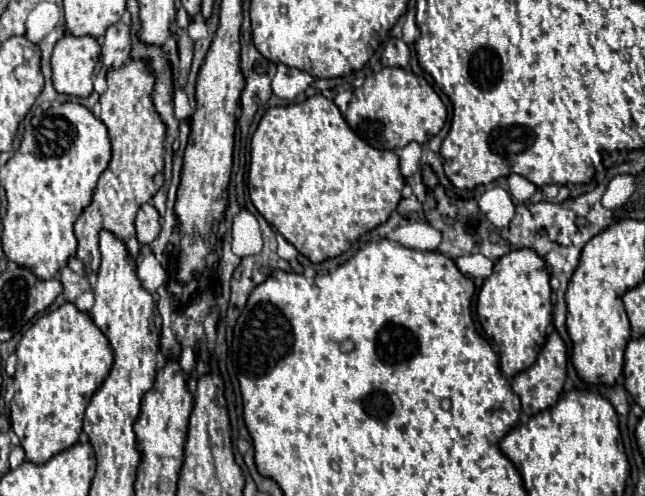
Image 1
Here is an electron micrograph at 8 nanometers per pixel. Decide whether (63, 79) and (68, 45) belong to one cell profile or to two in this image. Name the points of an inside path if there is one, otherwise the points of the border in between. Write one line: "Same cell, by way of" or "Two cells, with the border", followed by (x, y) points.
Same cell, by way of (61, 56)

